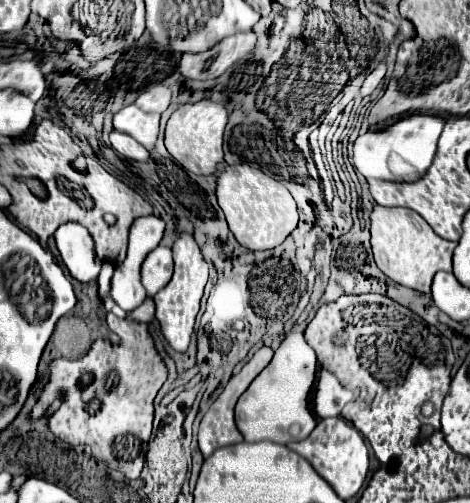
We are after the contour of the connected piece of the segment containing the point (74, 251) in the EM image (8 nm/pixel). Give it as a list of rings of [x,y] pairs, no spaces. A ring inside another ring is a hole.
[[[63,223],[59,229],[53,233],[57,249],[61,253],[61,259],[65,267],[69,269],[71,277],[87,283],[91,279],[99,277],[101,271],[101,259],[95,255],[93,239],[81,223]]]

